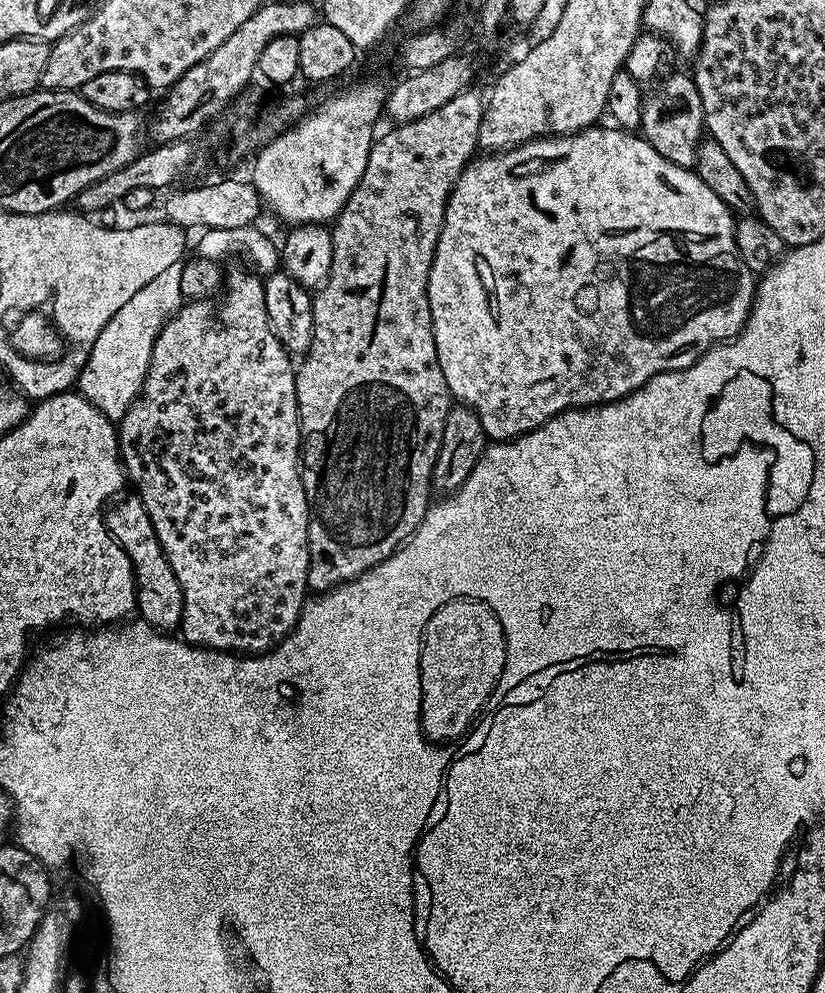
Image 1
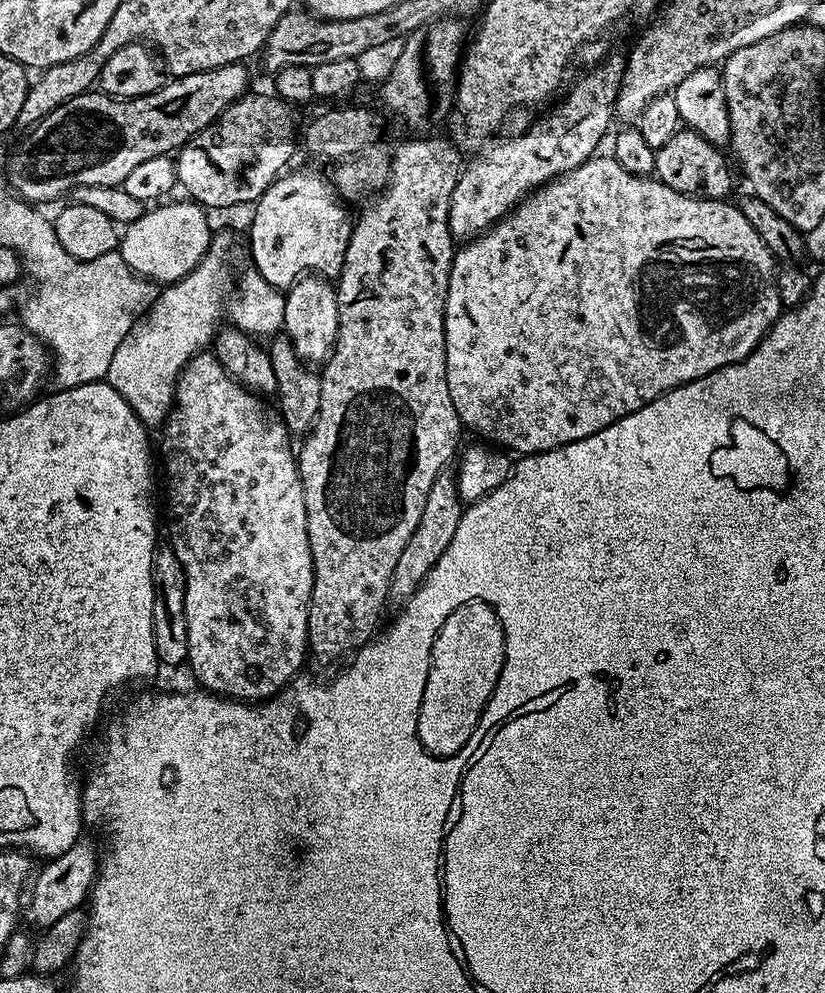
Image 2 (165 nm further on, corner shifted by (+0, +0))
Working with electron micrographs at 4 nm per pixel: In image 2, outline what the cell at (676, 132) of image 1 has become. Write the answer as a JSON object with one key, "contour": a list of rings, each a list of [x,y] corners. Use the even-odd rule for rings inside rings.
{"contour":[[[679,130],[664,146],[655,149],[655,179],[670,186],[670,190],[678,190],[678,194],[699,200],[727,201],[733,195],[732,172],[720,152],[723,151],[717,145],[706,142],[706,138],[702,138],[697,132]]]}

